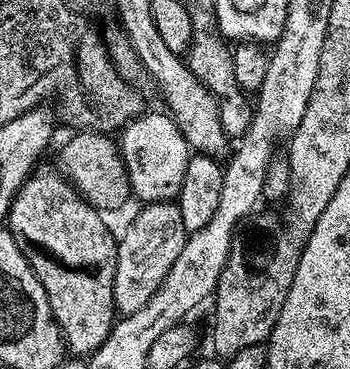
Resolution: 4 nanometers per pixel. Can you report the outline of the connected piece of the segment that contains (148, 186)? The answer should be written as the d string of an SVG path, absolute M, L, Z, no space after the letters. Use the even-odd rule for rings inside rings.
M168 112L134 116L120 130L119 148L129 176L129 188L132 196L138 197L138 202L171 201L176 198L183 187L183 175L187 171L191 150Z

